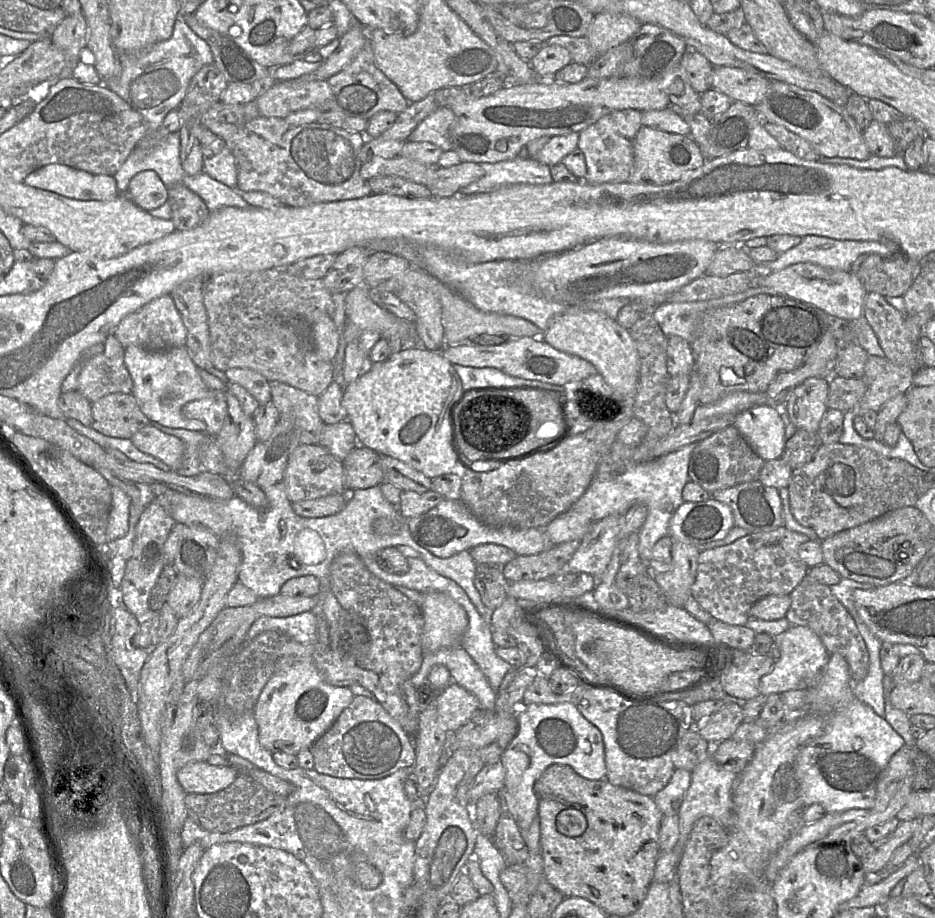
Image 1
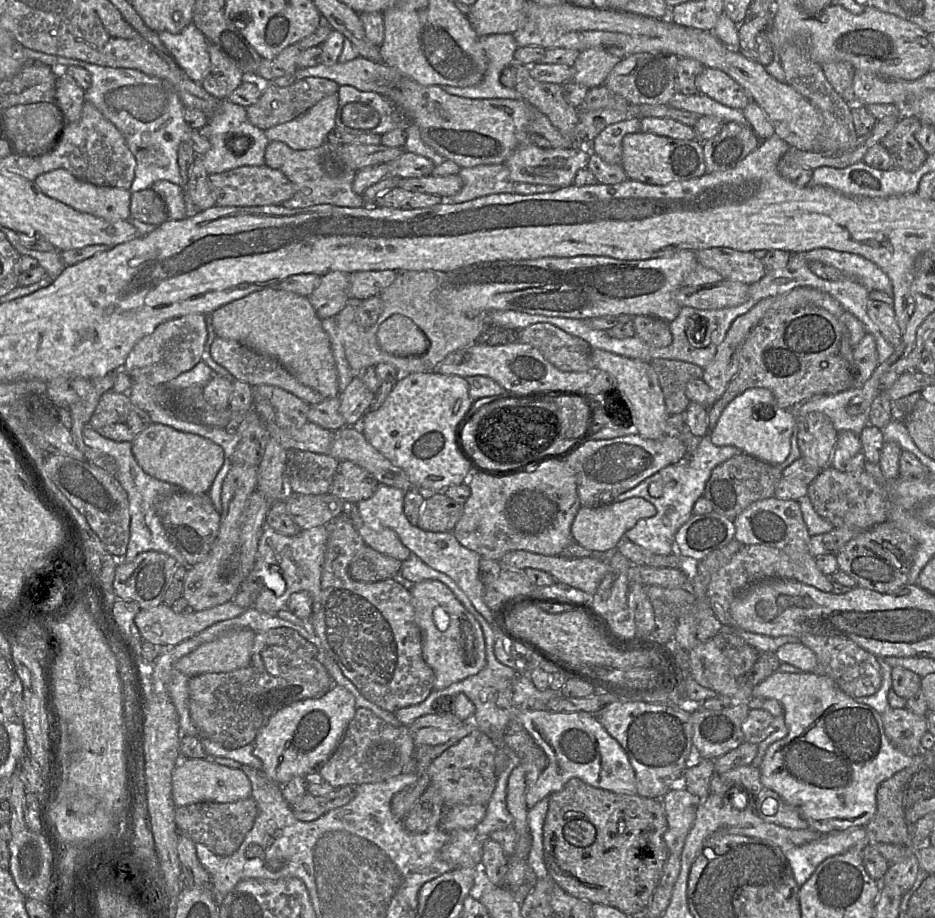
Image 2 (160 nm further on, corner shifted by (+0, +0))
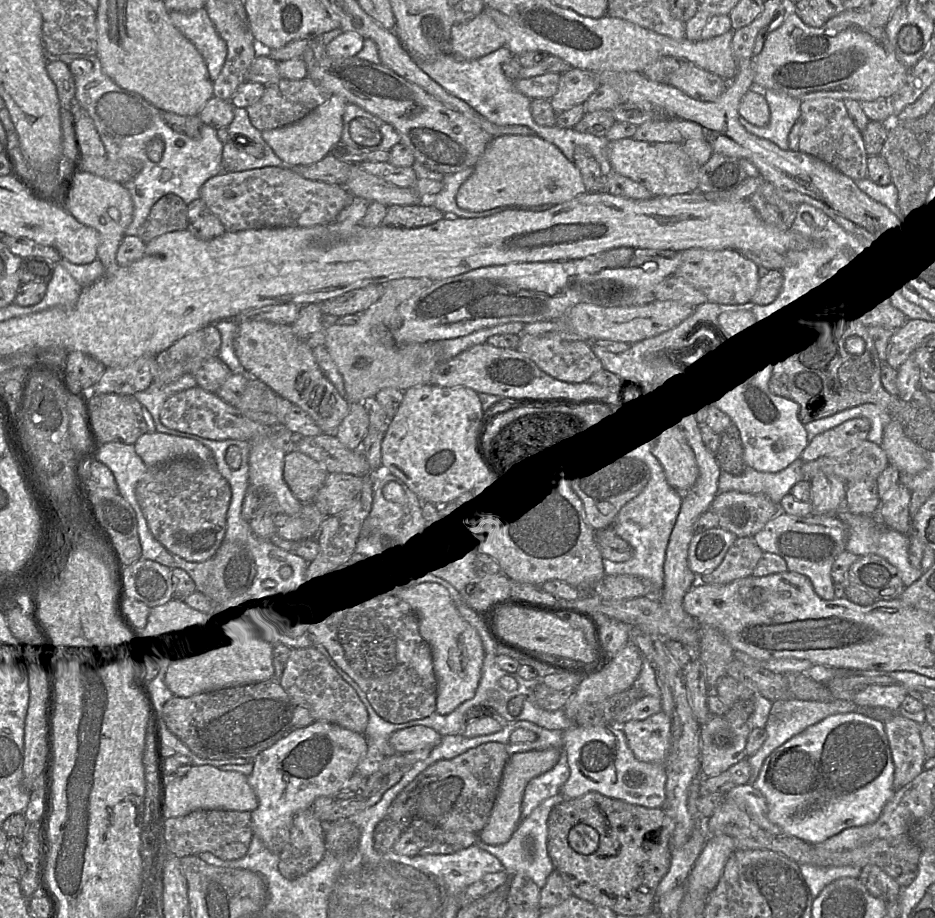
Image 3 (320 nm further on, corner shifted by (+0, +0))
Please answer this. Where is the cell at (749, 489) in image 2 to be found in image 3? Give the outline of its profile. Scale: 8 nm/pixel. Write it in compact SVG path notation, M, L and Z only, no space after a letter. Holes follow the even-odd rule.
M734 490L717 494L710 508L718 518L719 527L733 533L737 538L753 538L780 511L779 506L765 495Z

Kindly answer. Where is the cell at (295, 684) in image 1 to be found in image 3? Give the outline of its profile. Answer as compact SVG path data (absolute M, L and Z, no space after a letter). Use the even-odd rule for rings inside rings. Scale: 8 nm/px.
M314 721L260 752L251 760L253 770L247 776L258 800L257 808L251 812L253 835L270 851L280 853L289 842L293 816L311 808L319 797L335 798L353 776L366 751L364 734L335 724Z

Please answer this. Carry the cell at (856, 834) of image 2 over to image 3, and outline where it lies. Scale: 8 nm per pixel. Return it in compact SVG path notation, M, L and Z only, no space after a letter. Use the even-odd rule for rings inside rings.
M799 864L799 869L813 899L831 882L844 877L859 878L861 874L861 868L856 866L819 867L810 864Z

